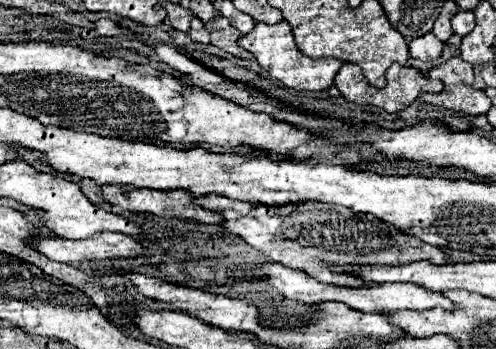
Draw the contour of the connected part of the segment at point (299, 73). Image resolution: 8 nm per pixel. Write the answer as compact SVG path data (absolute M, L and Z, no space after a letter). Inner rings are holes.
M281 20L279 24L273 24L273 26L257 22L255 28L239 40L239 46L243 50L251 52L255 56L255 60L259 62L259 66L271 78L277 78L279 82L283 82L287 88L293 88L293 90L317 92L317 90L331 88L333 80L335 80L335 74L339 72L339 68L343 64L343 62L339 62L335 58L319 58L319 60L315 60L315 58L309 58L309 56L301 54L299 48L295 46L291 26L285 20Z

